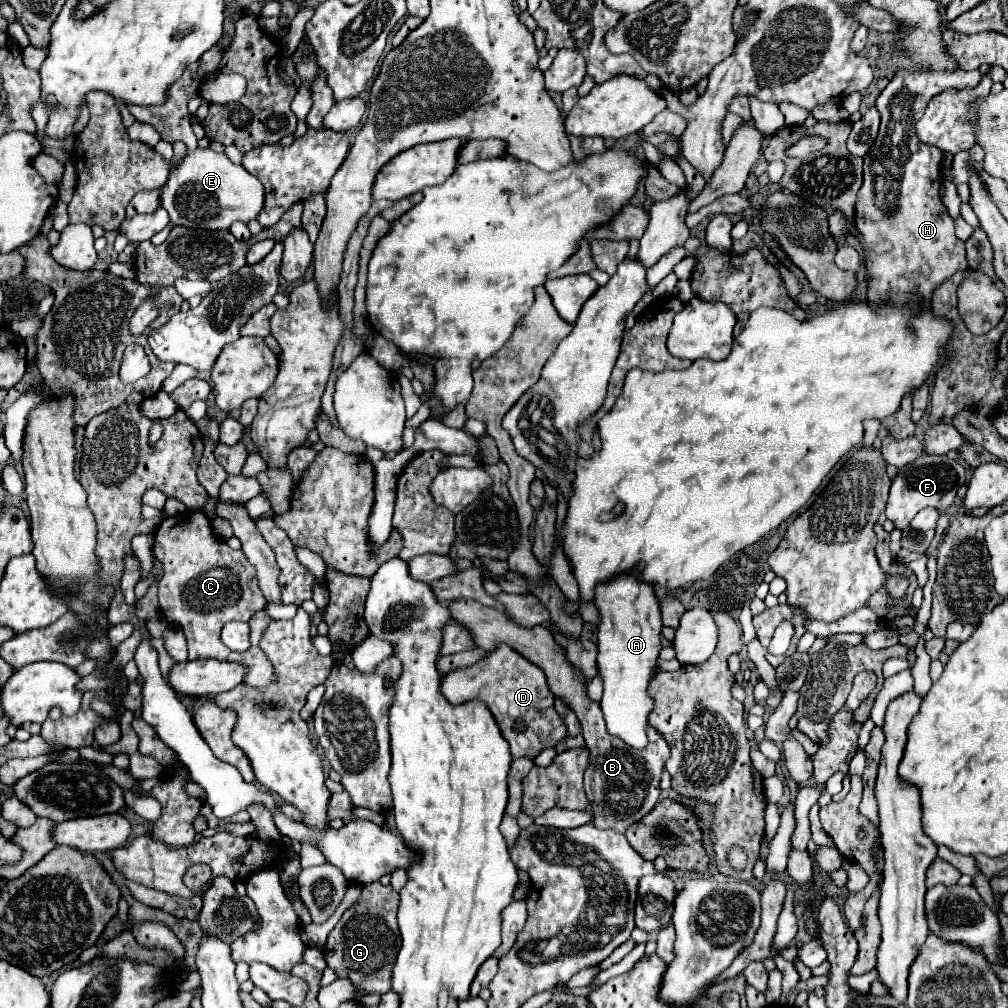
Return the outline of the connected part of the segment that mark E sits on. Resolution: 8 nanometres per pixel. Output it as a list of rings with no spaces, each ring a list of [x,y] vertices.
[[[211,148],[187,150],[185,158],[171,170],[161,190],[161,206],[169,212],[171,224],[205,230],[229,230],[231,222],[249,222],[263,208],[263,186],[247,174],[243,166],[233,164],[223,152]]]

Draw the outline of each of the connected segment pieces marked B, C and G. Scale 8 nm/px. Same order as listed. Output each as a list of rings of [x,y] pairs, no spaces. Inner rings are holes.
[[[457,600],[451,606],[451,614],[457,622],[467,624],[471,630],[475,642],[483,650],[495,650],[499,644],[511,646],[515,652],[525,656],[529,662],[539,666],[545,676],[549,690],[561,698],[579,718],[581,728],[583,728],[583,738],[585,738],[585,748],[591,752],[591,786],[587,790],[587,800],[591,804],[591,814],[593,814],[593,826],[597,828],[613,828],[619,834],[625,834],[627,828],[635,822],[639,822],[647,812],[655,808],[659,802],[659,778],[665,768],[665,762],[669,760],[669,744],[663,740],[663,736],[647,726],[647,748],[627,748],[623,740],[617,736],[611,736],[605,728],[603,712],[597,702],[593,702],[587,696],[585,690],[585,680],[575,668],[563,648],[555,642],[553,634],[545,626],[535,626],[535,628],[523,628],[515,624],[505,612],[497,612],[495,608],[481,606],[479,602],[473,600]]]
[[[189,510],[177,516],[169,516],[161,522],[155,534],[153,554],[163,562],[165,574],[159,582],[159,606],[167,622],[175,622],[183,628],[189,658],[217,658],[237,660],[251,668],[245,676],[245,684],[253,688],[267,688],[275,682],[275,666],[267,660],[267,654],[258,646],[247,651],[231,652],[221,642],[221,628],[231,620],[249,620],[257,610],[265,608],[265,596],[257,586],[255,566],[249,564],[241,550],[231,550],[225,540],[219,540],[211,528],[211,520],[201,510]]]
[[[373,882],[363,886],[359,900],[341,916],[337,926],[329,932],[323,946],[323,958],[337,978],[347,978],[357,990],[365,994],[383,994],[391,988],[391,968],[395,964],[401,936],[397,928],[399,894],[391,886]]]

